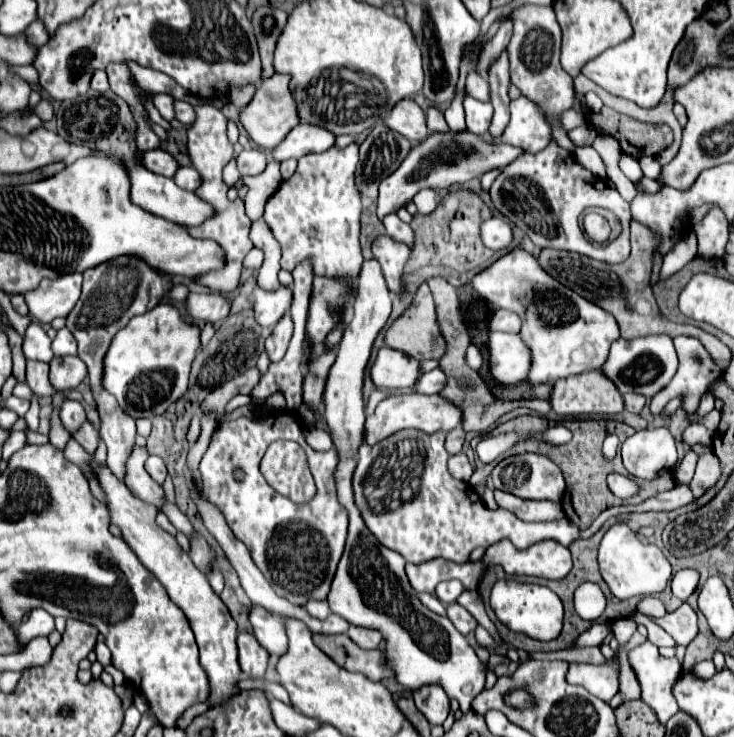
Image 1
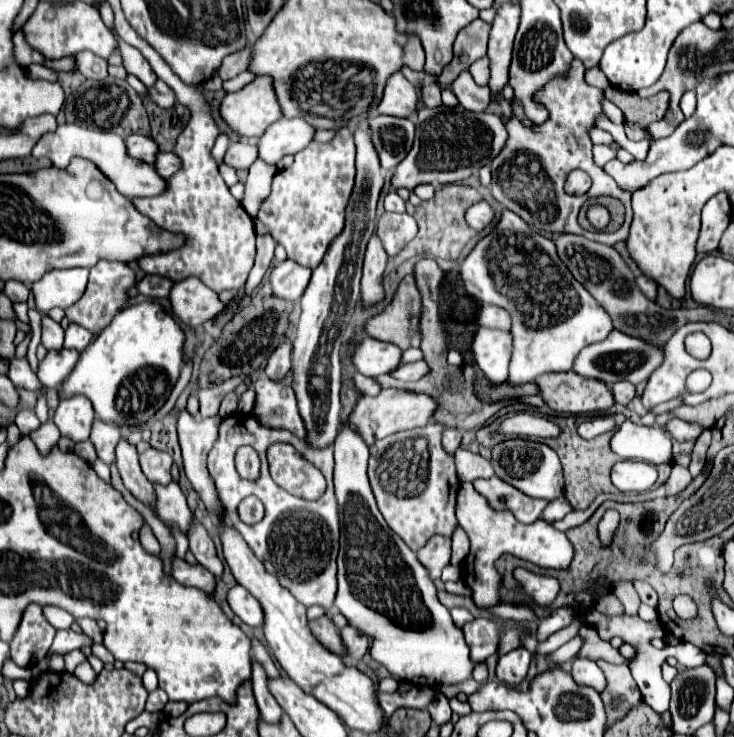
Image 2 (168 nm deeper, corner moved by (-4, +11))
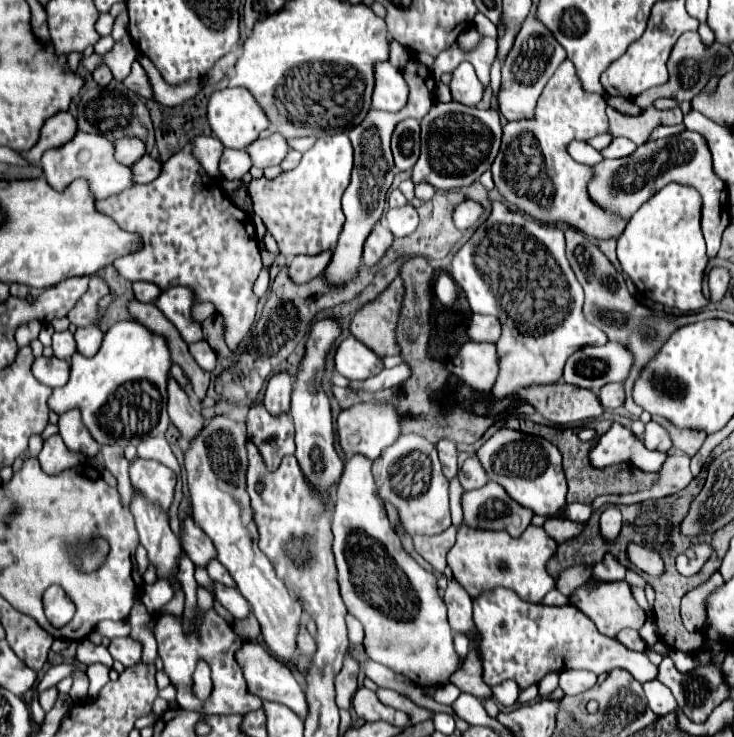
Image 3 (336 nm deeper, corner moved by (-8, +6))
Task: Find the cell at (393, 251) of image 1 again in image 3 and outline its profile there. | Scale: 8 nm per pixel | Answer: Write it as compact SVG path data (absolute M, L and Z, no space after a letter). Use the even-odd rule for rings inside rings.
M407 203L405 207L399 207L399 209L389 209L385 213L385 217L387 217L389 229L395 237L405 237L405 235L413 233L419 223L417 209L411 203Z

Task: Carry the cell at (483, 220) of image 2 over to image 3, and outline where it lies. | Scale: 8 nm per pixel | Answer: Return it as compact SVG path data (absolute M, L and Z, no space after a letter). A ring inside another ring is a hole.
M465 199L463 203L459 203L453 211L453 223L455 227L459 227L461 231L475 225L479 221L479 217L483 215L483 207L471 199Z

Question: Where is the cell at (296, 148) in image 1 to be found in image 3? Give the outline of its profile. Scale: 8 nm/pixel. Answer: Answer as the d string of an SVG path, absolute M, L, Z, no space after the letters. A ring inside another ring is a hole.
M279 133L269 135L267 139L255 139L251 147L247 147L253 167L265 169L271 165L279 165L281 159L287 155L287 143Z

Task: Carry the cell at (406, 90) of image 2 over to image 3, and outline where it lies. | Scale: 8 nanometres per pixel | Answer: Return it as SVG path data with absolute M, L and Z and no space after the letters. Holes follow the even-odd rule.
M389 61L375 63L375 91L371 97L373 109L383 111L399 111L407 103L409 87L399 69L395 69Z

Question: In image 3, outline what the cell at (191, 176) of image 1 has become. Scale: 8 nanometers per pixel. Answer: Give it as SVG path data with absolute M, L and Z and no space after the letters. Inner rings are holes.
M149 155L139 159L139 163L131 165L131 173L135 175L135 183L151 183L153 179L157 179L159 171L161 171L161 163Z

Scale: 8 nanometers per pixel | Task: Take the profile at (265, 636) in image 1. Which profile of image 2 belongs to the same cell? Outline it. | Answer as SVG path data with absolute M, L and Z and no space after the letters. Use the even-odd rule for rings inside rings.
M233 586L229 590L229 606L247 626L263 626L263 610L259 606L259 600L253 598L243 586Z

